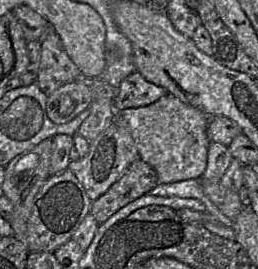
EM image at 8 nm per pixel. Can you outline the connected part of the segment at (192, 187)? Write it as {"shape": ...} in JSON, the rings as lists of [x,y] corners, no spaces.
{"shape":[[[187,179],[169,184],[157,184],[149,194],[198,199],[203,202],[210,214],[216,216],[224,224],[232,225],[232,221],[205,195],[201,179]]]}

